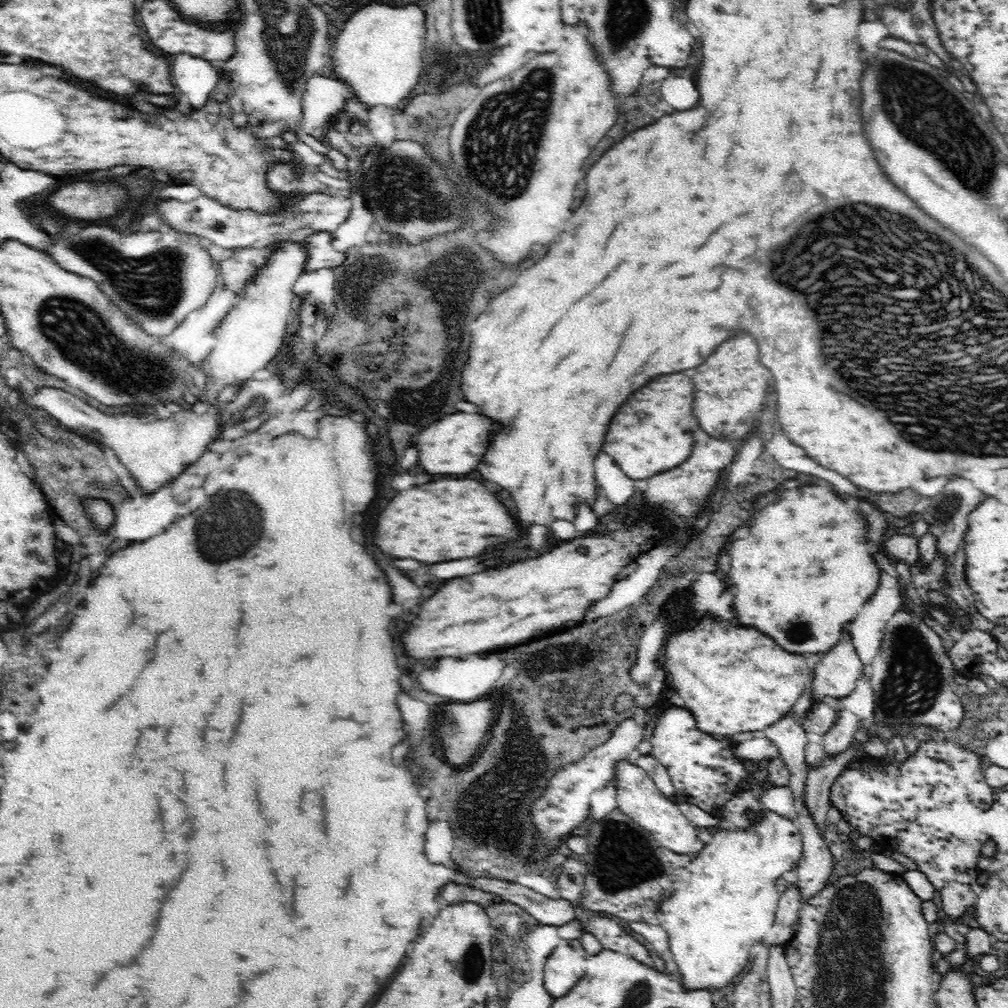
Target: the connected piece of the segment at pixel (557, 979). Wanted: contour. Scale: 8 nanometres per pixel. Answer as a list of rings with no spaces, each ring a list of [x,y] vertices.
[[[563,939],[558,943],[543,967],[544,988],[548,994],[566,994],[583,974],[586,956],[586,950],[578,939]]]

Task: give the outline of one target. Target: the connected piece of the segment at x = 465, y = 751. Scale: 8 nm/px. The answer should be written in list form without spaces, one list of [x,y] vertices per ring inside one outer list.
[[[476,701],[473,703],[452,702],[446,706],[446,716],[443,717],[442,723],[434,732],[443,746],[441,755],[447,762],[454,767],[463,769],[469,765],[477,755],[479,748],[485,744],[489,738],[489,730],[495,721],[494,708],[492,701]]]

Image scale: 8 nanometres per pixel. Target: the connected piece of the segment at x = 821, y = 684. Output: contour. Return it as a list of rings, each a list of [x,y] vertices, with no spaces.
[[[842,629],[838,642],[814,664],[812,702],[824,696],[841,699],[850,695],[862,678],[862,661],[854,650],[850,633]]]

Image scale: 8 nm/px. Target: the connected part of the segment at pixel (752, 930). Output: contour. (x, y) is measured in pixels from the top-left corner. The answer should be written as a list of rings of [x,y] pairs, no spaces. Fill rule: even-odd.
[[[762,810],[758,814],[758,818],[750,824],[748,830],[742,830],[742,827],[738,827],[737,830],[722,829],[719,827],[714,827],[712,830],[712,838],[706,842],[706,846],[701,848],[700,852],[689,860],[689,865],[684,868],[684,871],[680,876],[672,880],[670,884],[670,890],[666,894],[664,900],[660,900],[660,908],[658,908],[658,920],[659,924],[662,924],[662,928],[668,933],[668,944],[670,945],[670,952],[672,953],[673,959],[677,964],[677,970],[680,972],[681,983],[686,989],[696,990],[709,988],[723,988],[728,986],[728,984],[733,984],[737,976],[744,970],[751,968],[751,948],[760,944],[761,938],[771,930],[771,926],[774,922],[775,912],[777,909],[777,904],[779,901],[780,893],[776,890],[776,882],[760,882],[760,880],[748,880],[748,878],[760,878],[760,876],[750,876],[750,874],[760,874],[760,872],[748,872],[750,868],[754,870],[756,866],[764,866],[764,872],[774,874],[774,872],[786,872],[790,870],[788,866],[794,866],[798,862],[800,855],[802,854],[802,839],[800,839],[800,832],[797,826],[784,815],[776,813],[776,811]]]

